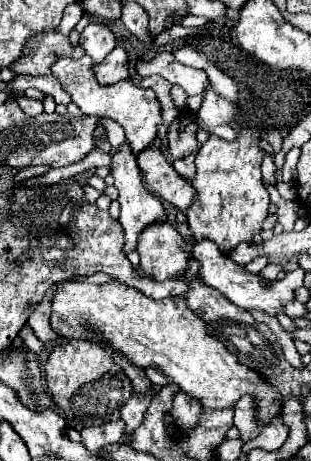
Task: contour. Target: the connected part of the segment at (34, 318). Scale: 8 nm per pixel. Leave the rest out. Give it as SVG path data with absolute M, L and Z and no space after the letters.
M55 287L49 289L49 293L43 297L43 301L35 307L33 315L29 317L29 327L33 329L33 333L43 341L43 343L55 343L59 339L59 335L51 329L49 325L49 317L51 317L51 297L53 297Z

